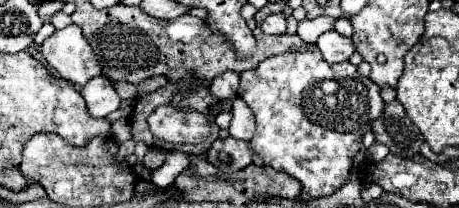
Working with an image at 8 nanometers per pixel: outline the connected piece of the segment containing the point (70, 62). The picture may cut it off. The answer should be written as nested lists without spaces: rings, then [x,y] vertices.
[[[76,24],[54,31],[40,45],[40,53],[60,79],[76,87],[86,85],[86,81],[102,73],[88,41]]]

